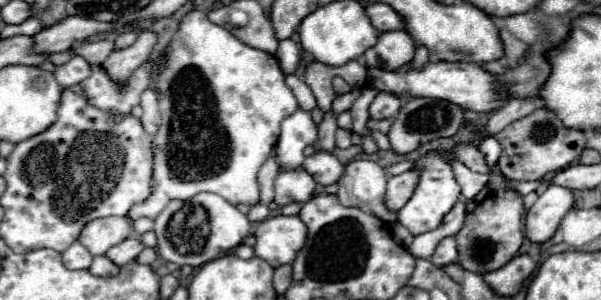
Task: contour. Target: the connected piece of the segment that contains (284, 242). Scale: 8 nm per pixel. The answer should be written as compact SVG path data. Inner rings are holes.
M274 216L256 228L254 252L272 268L292 264L306 242L306 226L298 216Z

